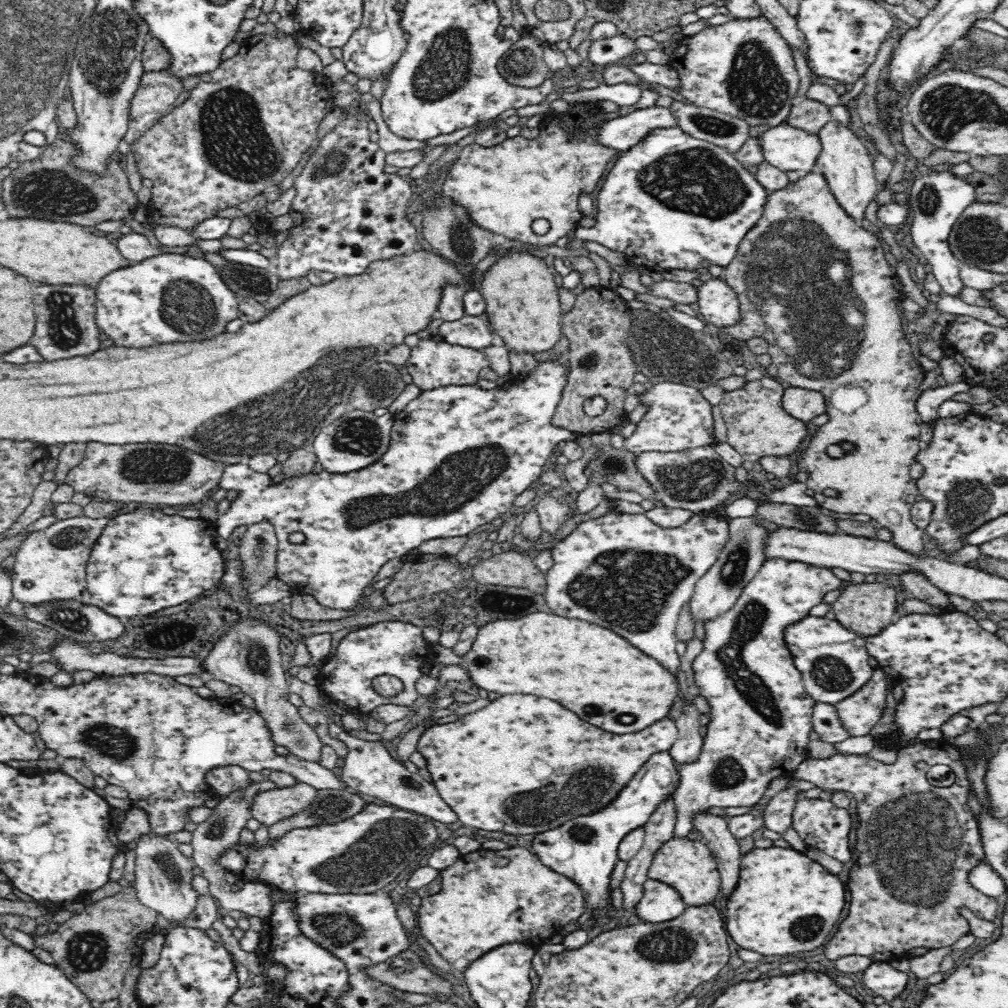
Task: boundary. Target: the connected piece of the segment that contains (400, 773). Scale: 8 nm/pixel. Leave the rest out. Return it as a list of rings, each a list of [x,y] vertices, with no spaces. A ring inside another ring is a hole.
[[[330,723],[328,737],[341,740],[348,746],[349,752],[344,760],[342,779],[352,791],[360,794],[368,794],[372,798],[378,798],[385,804],[395,806],[397,809],[408,810],[430,821],[438,821],[449,827],[459,826],[459,817],[454,809],[440,796],[438,789],[433,783],[425,780],[418,773],[407,770],[400,761],[391,758],[385,744],[366,741],[347,736],[343,729]]]

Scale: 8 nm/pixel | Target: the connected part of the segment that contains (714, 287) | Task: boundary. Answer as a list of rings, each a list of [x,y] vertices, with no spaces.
[[[722,278],[706,280],[696,290],[698,312],[712,326],[725,327],[741,320],[737,294]]]

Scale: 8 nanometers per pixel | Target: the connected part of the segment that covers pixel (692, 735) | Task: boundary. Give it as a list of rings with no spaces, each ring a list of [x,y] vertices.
[[[680,698],[682,702],[682,712],[676,718],[678,736],[676,742],[672,744],[669,754],[679,764],[694,762],[700,754],[700,748],[704,744],[703,737],[700,735],[700,712],[698,712],[693,702],[687,698]]]

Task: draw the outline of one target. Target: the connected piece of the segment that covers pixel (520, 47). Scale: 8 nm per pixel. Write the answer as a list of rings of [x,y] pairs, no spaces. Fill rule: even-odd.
[[[526,33],[498,60],[499,75],[514,86],[540,86],[553,75],[544,62],[544,49],[544,44]]]

